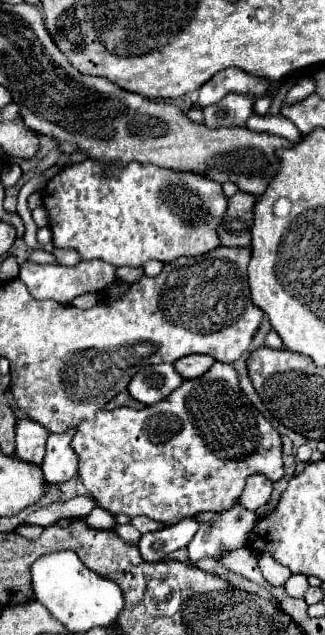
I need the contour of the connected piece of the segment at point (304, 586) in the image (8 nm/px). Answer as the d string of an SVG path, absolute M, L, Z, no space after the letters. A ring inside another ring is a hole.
M291 575L285 583L285 591L291 595L291 597L297 597L297 599L303 599L305 591L309 589L309 583L307 583L307 577L305 575Z

